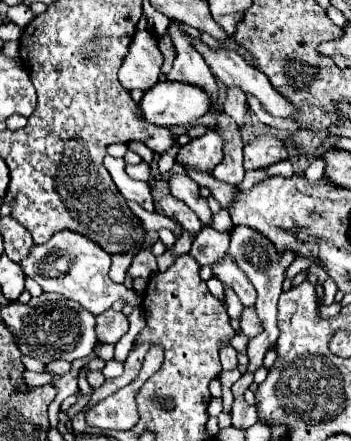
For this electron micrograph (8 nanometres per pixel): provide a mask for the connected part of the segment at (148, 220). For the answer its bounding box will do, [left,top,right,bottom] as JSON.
[127,201,181,238]

